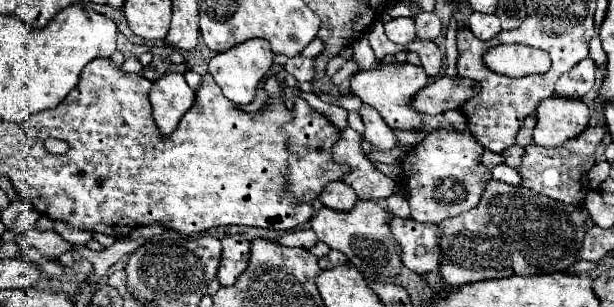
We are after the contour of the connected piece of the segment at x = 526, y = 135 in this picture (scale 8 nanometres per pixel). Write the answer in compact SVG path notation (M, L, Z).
M536 112L530 115L533 118L532 127L521 127L517 135L517 145L529 145L533 141L533 128L536 121Z

